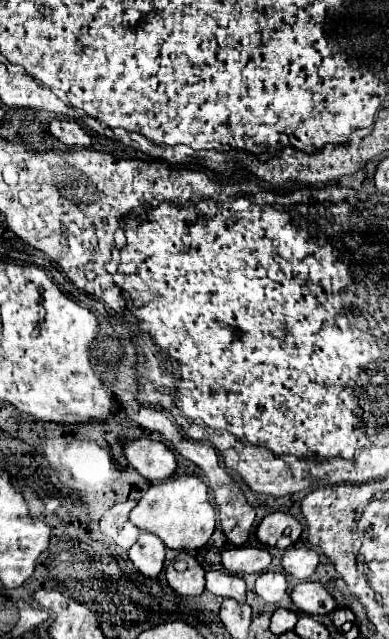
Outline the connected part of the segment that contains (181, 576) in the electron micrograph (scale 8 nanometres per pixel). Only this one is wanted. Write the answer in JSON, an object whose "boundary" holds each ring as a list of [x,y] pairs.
{"boundary":[[[178,553],[168,569],[166,579],[174,591],[182,591],[180,595],[202,595],[204,591],[204,567],[190,553]]]}

